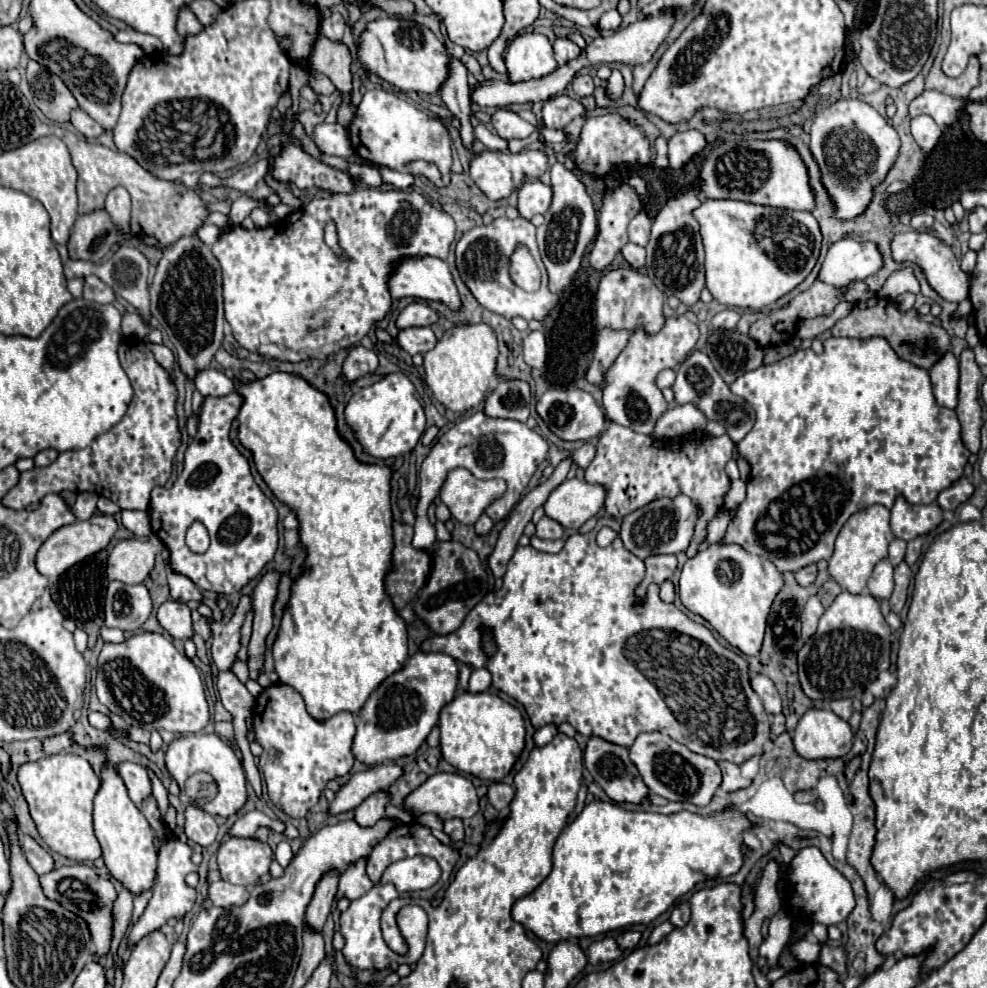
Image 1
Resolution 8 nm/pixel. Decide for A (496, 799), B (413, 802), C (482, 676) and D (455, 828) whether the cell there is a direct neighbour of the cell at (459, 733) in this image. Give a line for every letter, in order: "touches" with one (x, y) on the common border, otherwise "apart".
A: touches (495, 781)
B: touches (466, 775)
C: touches (477, 692)
D: apart

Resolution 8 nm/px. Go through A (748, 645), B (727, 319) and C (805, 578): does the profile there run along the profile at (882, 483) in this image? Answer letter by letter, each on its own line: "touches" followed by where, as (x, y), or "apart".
A: touches (753, 554)
B: touches (723, 328)
C: touches (804, 566)

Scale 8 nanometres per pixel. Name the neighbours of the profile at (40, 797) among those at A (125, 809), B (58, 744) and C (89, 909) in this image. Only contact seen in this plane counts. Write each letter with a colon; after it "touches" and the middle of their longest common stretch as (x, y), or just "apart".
A: touches (92, 817)
B: touches (56, 752)
C: touches (81, 862)

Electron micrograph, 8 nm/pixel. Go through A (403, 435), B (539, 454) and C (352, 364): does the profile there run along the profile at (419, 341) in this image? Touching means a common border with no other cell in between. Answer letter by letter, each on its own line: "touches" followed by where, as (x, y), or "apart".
A: apart
B: apart
C: apart

